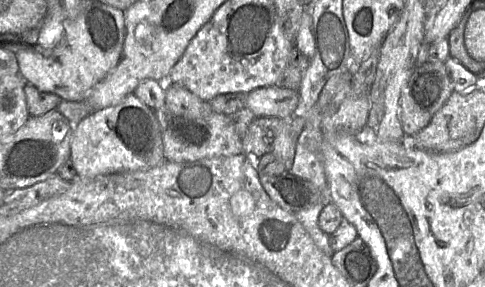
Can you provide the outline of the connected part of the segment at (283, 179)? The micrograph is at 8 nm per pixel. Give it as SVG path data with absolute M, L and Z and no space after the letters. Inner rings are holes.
M284 171L280 175L261 174L259 180L268 196L284 210L297 213L312 206L313 193L307 182Z

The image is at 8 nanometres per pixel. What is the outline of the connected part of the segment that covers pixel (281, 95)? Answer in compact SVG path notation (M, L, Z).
M280 86L257 88L246 95L245 108L258 117L286 117L293 115L300 101L299 91Z

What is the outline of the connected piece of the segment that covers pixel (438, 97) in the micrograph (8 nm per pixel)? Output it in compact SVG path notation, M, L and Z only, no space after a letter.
M428 61L415 67L400 98L400 121L405 137L413 137L425 128L453 92L453 82L445 62Z

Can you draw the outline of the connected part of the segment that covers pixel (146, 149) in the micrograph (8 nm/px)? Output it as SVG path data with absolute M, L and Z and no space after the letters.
M134 94L121 103L92 112L73 128L70 160L77 178L147 170L165 162L161 127L155 111Z

